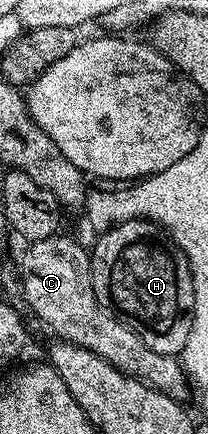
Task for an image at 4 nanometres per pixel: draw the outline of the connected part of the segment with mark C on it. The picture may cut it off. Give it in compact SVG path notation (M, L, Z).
M66 233L54 234L52 238L46 238L40 242L30 243L26 247L23 259L18 259L19 279L23 281L22 301L55 333L56 339L72 342L81 348L89 348L101 360L113 364L121 372L125 372L131 378L136 378L147 386L161 391L162 394L178 395L178 390L185 386L185 375L183 373L182 361L174 354L162 354L153 352L137 332L133 332L123 323L123 319L116 316L104 303L100 302L97 292L93 288L91 279L91 256L88 247L66 238Z

